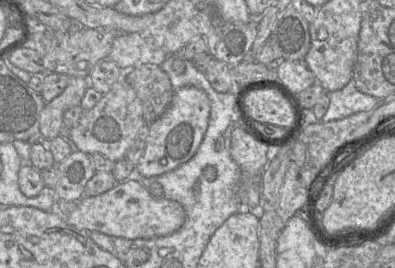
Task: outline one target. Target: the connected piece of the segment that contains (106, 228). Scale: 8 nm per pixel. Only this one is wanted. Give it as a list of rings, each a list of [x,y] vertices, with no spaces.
[[[135,174],[122,182],[117,182],[110,190],[93,197],[82,197],[66,222],[88,232],[97,231],[112,238],[126,239],[157,238],[177,231],[185,220],[183,206],[166,197],[155,198],[140,182]]]

